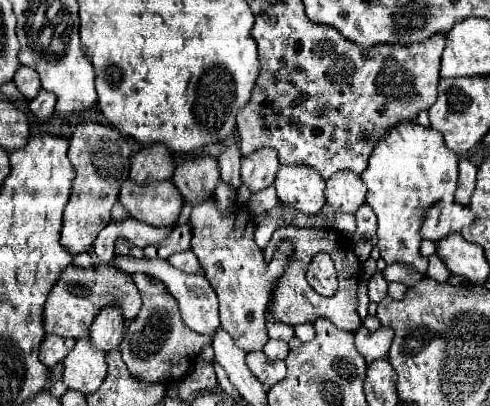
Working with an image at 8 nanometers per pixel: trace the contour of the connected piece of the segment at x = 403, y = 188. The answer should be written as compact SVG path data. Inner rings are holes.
M400 121L378 141L368 167L362 173L368 187L366 203L378 217L378 249L382 259L390 263L406 263L422 275L428 271L428 258L420 255L420 223L424 211L432 203L456 203L458 157L444 145L440 133L422 127L416 121Z

